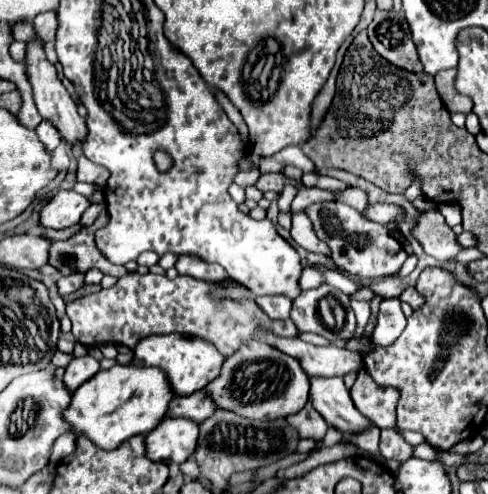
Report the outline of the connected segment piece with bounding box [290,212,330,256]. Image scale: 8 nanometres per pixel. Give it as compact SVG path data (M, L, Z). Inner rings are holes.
M292 212L292 230L290 230L290 234L296 240L296 244L300 244L302 248L306 248L310 252L320 252L324 256L330 254L328 246L314 236L312 222L308 220L308 216L304 212Z

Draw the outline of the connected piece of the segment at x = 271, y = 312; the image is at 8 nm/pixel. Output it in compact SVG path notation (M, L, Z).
M260 296L256 298L256 302L260 304L260 308L274 320L284 320L290 316L290 300L286 296Z

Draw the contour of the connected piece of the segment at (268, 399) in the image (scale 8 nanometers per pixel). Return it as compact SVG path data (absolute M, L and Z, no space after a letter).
M250 342L242 344L236 354L224 360L220 376L208 384L206 394L218 408L230 410L242 418L276 420L300 412L308 400L308 390L308 376L292 356L268 344Z

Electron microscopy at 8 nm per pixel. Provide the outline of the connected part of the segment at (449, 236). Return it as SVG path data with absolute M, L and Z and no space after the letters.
M426 210L418 218L418 226L414 228L414 236L424 246L424 252L438 258L438 260L452 260L462 250L460 242L456 240L456 234L444 222L444 216L438 210Z

